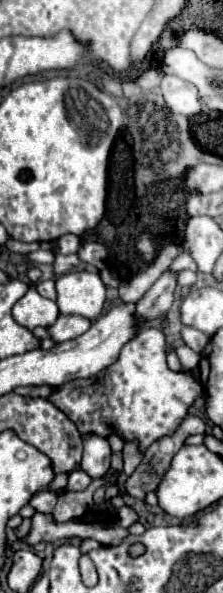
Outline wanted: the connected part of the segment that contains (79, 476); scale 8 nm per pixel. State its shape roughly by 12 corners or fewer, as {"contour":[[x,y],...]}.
{"contour":[[85,471],[69,475],[67,491],[83,491],[89,483]]}

